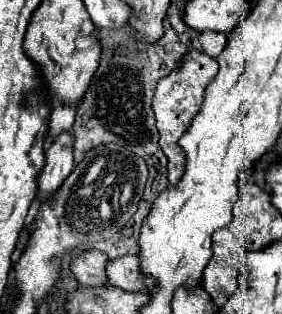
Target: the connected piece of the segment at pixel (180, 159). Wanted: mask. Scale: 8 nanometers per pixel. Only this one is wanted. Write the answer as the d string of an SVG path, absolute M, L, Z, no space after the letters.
M193 50L193 52L189 52L189 58L183 60L175 72L171 72L171 76L161 78L157 84L155 98L153 98L153 112L155 112L157 128L161 134L159 144L169 158L169 184L177 184L179 176L183 176L183 164L185 164L187 156L183 156L183 150L179 148L179 136L183 136L183 132L187 132L187 128L191 128L191 120L199 114L205 90L207 90L209 82L217 76L217 72L219 72L217 60Z

